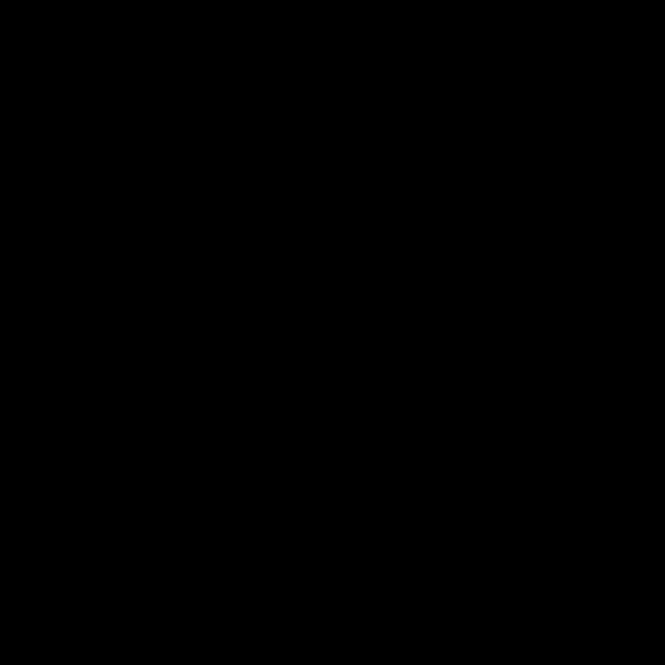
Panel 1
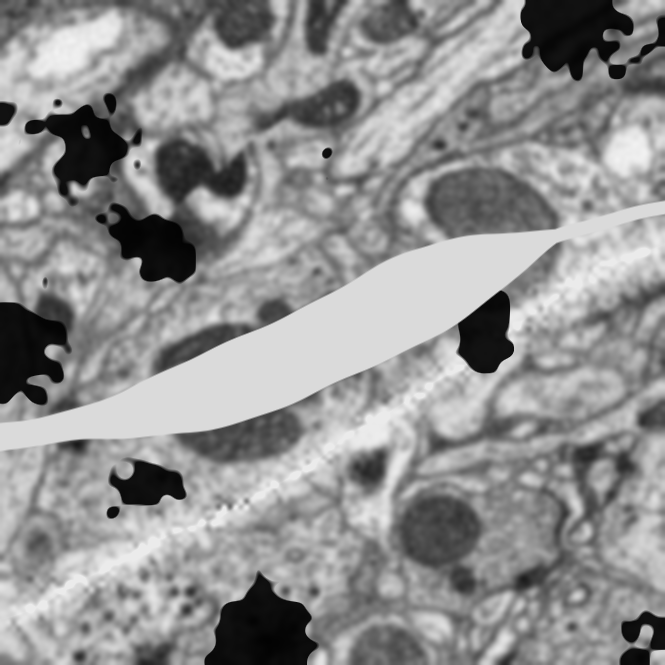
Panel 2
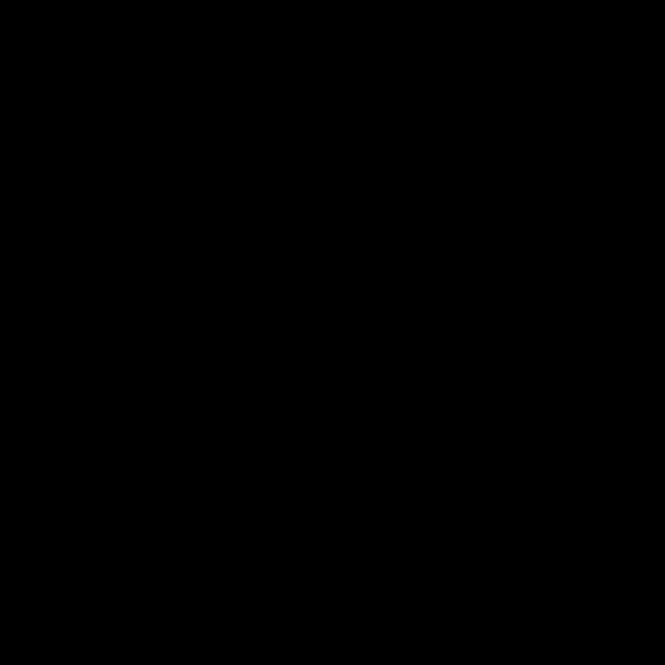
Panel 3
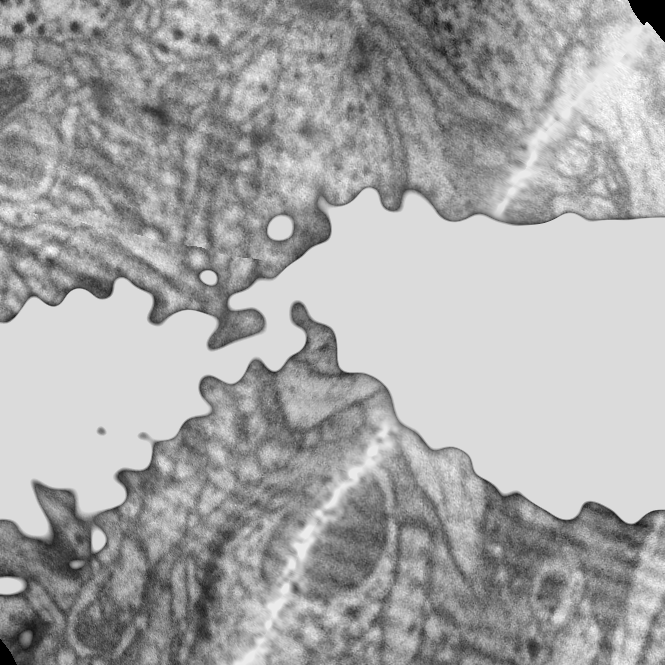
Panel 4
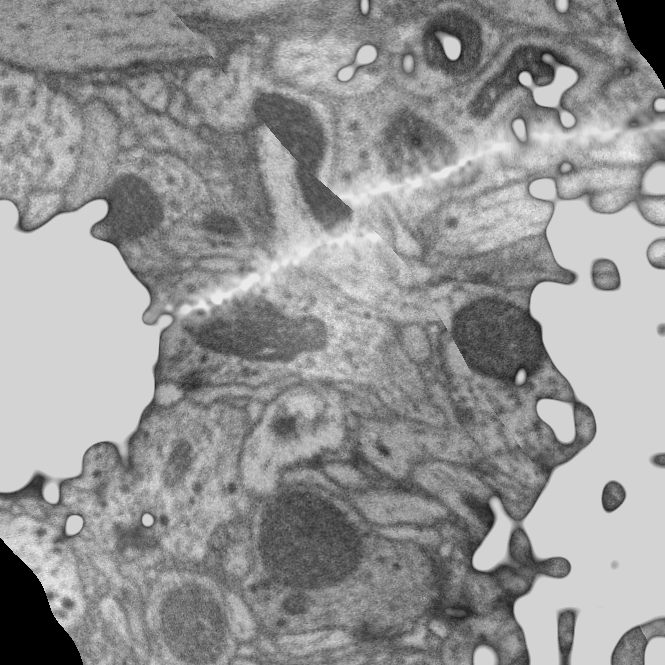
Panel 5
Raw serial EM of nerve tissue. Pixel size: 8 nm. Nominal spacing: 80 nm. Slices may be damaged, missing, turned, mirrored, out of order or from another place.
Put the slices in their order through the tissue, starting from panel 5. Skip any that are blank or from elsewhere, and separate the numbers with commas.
5, 2, 4

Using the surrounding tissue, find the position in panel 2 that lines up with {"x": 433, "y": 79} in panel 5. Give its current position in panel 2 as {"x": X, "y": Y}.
{"x": 246, "y": 54}

